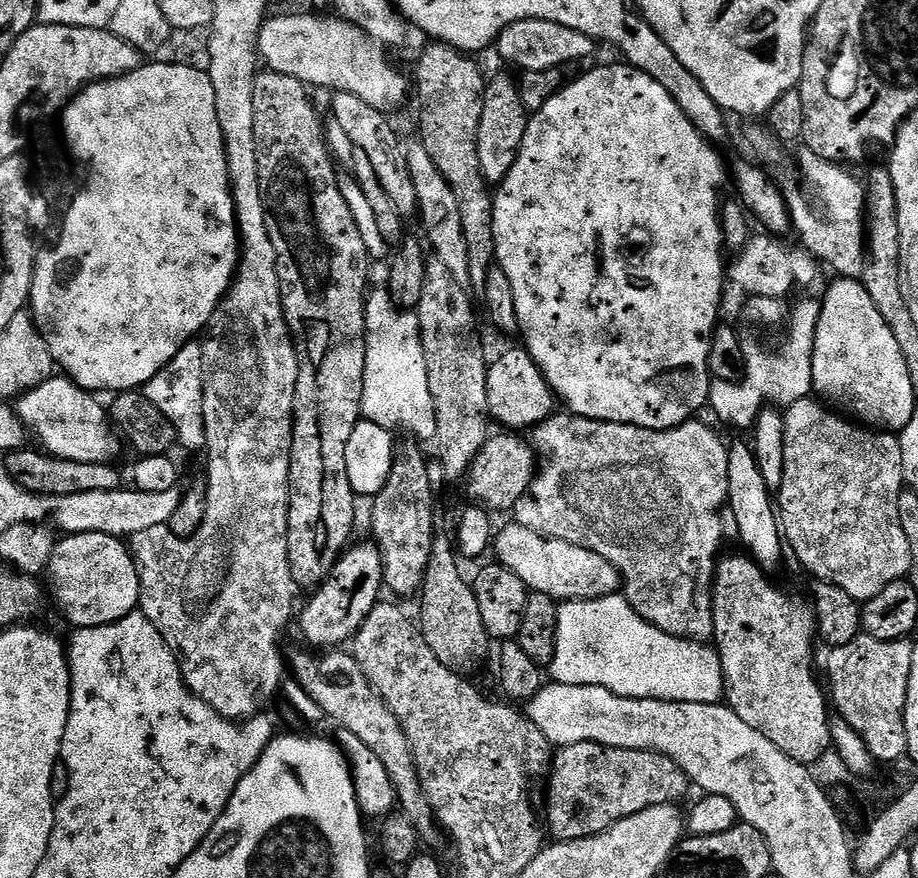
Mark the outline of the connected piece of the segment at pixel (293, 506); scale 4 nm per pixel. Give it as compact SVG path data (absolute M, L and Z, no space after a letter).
M267 70L261 71L252 87L252 102L254 104L254 130L256 139L256 169L260 179L260 197L264 207L266 226L270 234L270 242L274 246L276 255L276 273L280 279L280 306L284 309L284 322L296 343L296 355L300 361L298 382L296 383L296 397L292 399L292 453L290 454L290 470L288 471L288 508L287 508L287 558L292 571L292 582L297 589L308 588L315 590L327 580L340 559L342 553L349 547L353 539L352 527L356 524L356 503L358 497L352 491L350 478L346 474L346 442L350 442L350 430L362 418L360 403L362 402L362 386L364 385L364 302L369 291L368 264L370 257L363 245L362 237L351 216L350 207L344 201L341 185L336 185L336 176L332 173L334 160L325 143L325 129L322 120L316 117L312 104L308 101L309 93L305 85L299 80L290 78L286 74L278 74Z

